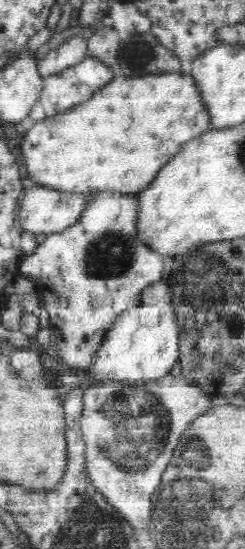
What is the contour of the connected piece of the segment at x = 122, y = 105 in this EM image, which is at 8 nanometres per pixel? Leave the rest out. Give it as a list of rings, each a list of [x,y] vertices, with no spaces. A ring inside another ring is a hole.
[[[171,70],[163,71],[157,74],[145,74],[143,76],[122,76],[118,74],[115,79],[111,80],[110,84],[104,85],[99,92],[96,92],[91,97],[90,101],[85,104],[73,108],[70,112],[61,112],[50,118],[45,118],[36,122],[24,134],[21,143],[22,155],[25,160],[25,168],[31,177],[31,180],[53,189],[62,189],[63,191],[74,191],[75,193],[83,193],[95,190],[111,190],[121,193],[138,193],[149,187],[149,184],[155,180],[161,169],[171,161],[171,158],[177,155],[181,148],[188,142],[203,135],[203,132],[210,129],[213,121],[211,109],[207,106],[206,95],[203,94],[203,89],[198,85],[197,78],[193,73],[187,75],[183,71]]]

